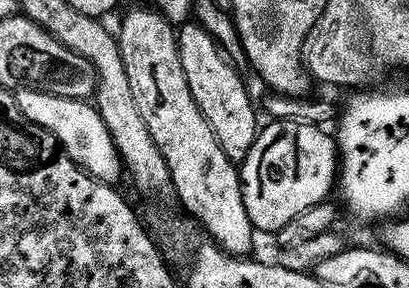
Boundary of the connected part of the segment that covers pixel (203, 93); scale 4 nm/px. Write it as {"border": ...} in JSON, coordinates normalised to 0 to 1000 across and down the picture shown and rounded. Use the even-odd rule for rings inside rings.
{"border":[[[460,73],[435,97],[438,194],[443,240],[452,240],[452,281],[462,281],[462,323],[472,323],[472,351],[491,378],[501,420],[511,420],[511,448],[521,448],[521,476],[531,476],[531,503],[540,503],[550,545],[579,573],[619,517],[623,472],[638,451],[638,424],[623,403],[623,372],[614,361],[614,330],[582,260],[577,222],[545,188],[535,146],[518,128],[489,80]]]}

